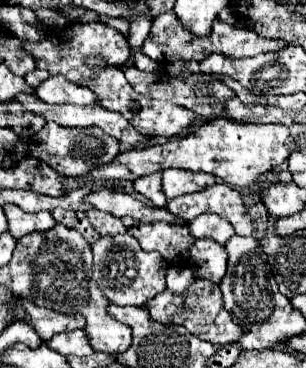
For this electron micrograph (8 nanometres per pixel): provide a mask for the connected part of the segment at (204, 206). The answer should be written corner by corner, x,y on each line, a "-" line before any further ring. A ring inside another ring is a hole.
215,183
203,191
171,199
167,203
167,209
187,223
201,213
217,213
229,219
239,235
251,235
253,231
253,223
247,217
241,193
223,183

